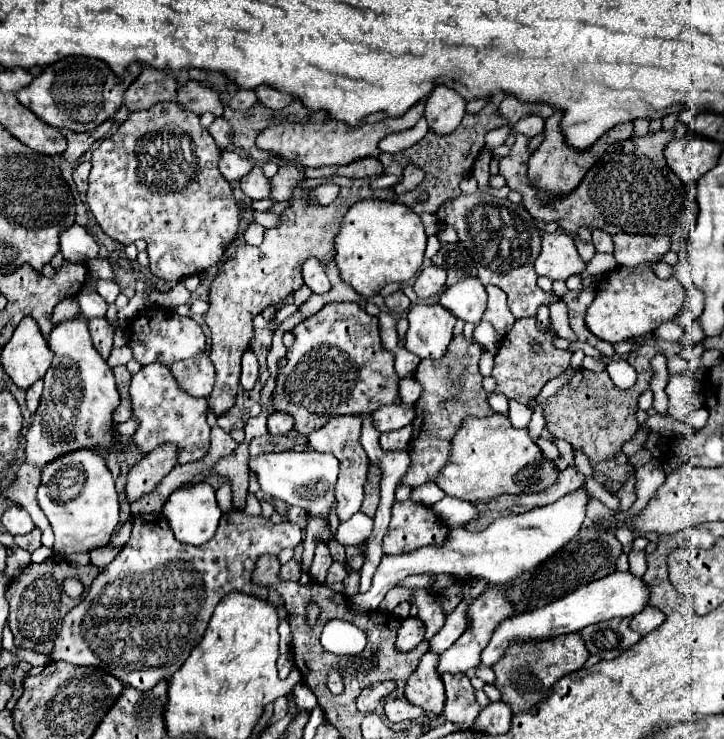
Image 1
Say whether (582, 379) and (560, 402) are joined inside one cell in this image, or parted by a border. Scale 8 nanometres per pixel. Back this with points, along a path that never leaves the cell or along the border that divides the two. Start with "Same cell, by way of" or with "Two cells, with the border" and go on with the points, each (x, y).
Same cell, by way of (579, 398)

